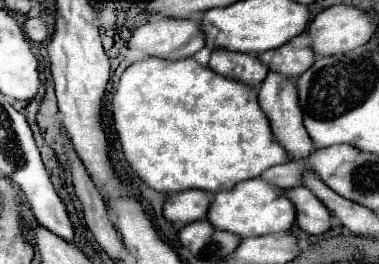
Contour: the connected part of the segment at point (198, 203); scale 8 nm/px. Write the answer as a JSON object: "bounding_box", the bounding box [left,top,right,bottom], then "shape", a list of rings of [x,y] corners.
{"bounding_box":[164,189,212,225],"shape":[[[186,189],[172,193],[164,203],[164,217],[174,225],[186,225],[198,219],[206,219],[206,209],[210,209],[212,195],[202,189]]]}

